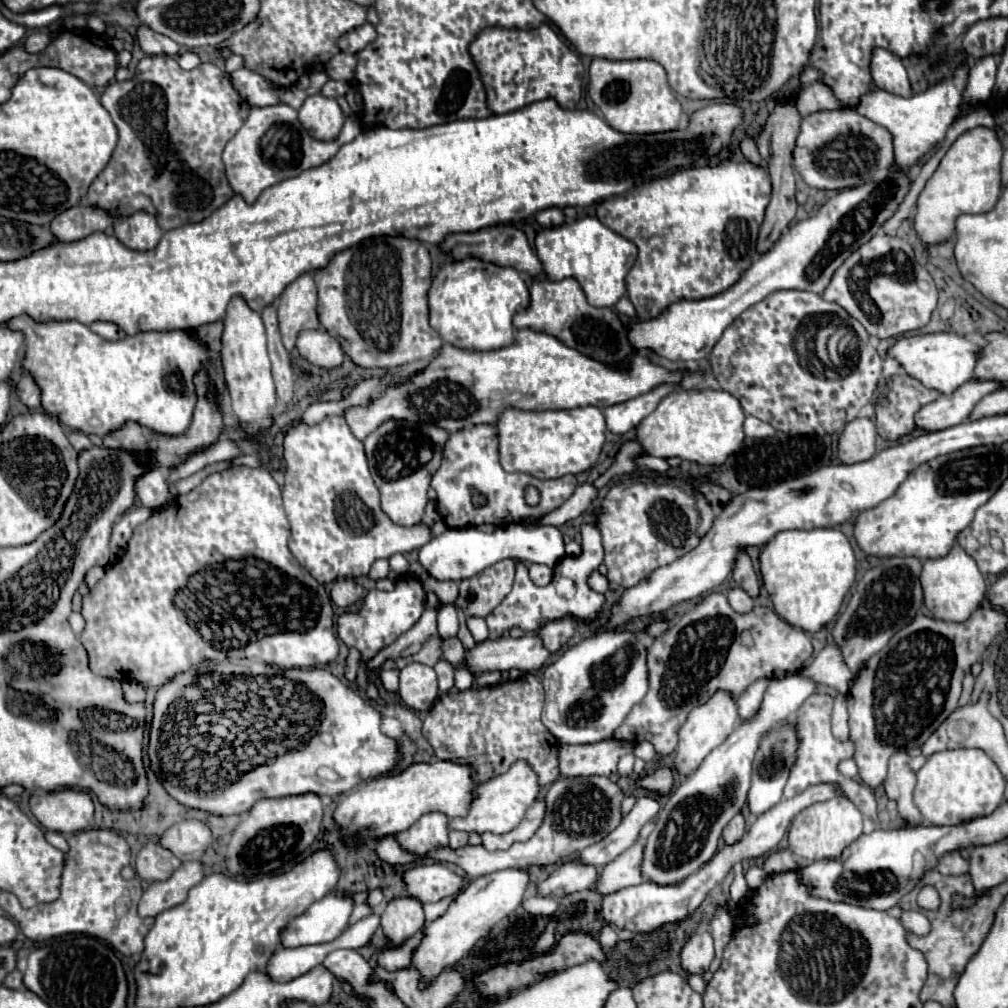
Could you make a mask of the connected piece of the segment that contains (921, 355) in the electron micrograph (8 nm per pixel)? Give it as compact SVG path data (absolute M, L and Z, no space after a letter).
M937 332L937 334L923 334L913 338L901 338L891 350L889 356L901 362L905 372L927 388L939 390L941 394L955 392L961 384L975 380L975 366L981 358L981 346L973 344L965 336L953 332Z

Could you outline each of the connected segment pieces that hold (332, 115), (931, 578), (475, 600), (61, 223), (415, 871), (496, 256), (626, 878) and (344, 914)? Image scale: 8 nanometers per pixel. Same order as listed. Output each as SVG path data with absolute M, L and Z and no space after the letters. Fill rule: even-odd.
M321 94L309 96L299 108L299 120L303 128L315 140L331 142L339 138L339 132L345 124L345 112L341 110L335 98L327 98Z
M959 544L953 546L953 552L949 552L949 556L943 556L941 560L923 562L921 586L923 586L925 606L933 612L935 618L945 622L965 622L979 608L987 590L985 578L977 570L975 560L967 556Z
M501 560L477 576L459 582L459 596L453 602L455 608L461 608L465 616L485 618L495 606L503 602L503 598L511 592L515 576L515 562ZM483 578L489 578L489 584L483 584Z
M73 206L61 212L51 222L51 232L63 244L83 240L93 232L103 232L113 224L111 216L101 208L87 208L87 206Z
M419 864L403 872L407 894L425 902L439 902L465 886L465 878L445 864Z
M493 226L493 228L483 228L479 232L447 236L441 246L443 246L443 250L451 252L455 260L461 260L461 256L481 256L481 260L489 260L491 264L517 268L517 272L525 272L529 276L537 276L543 272L543 264L537 258L537 254L533 252L533 248L529 246L527 236L513 226Z
M637 842L637 844L633 844L633 848L627 848L623 854L619 854L613 862L609 862L601 870L599 880L595 882L593 890L597 894L605 896L605 894L613 894L621 888L641 884L643 882L641 874L639 874L641 852L643 852L643 842Z
M327 894L325 898L313 902L301 916L293 918L281 930L283 948L331 942L345 930L351 910L351 898L341 894Z

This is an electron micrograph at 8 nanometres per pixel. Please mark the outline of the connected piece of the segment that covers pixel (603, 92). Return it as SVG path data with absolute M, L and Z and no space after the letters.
M593 58L589 66L591 100L601 110L611 128L623 134L657 134L677 130L681 120L681 104L669 88L663 66L655 60L605 60Z

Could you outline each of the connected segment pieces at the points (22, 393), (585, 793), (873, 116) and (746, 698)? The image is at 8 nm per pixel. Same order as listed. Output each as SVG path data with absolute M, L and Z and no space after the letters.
M23 374L21 380L17 382L17 392L21 402L29 408L29 410L39 410L41 408L41 390L35 382L35 378L31 374Z
M589 776L589 778L559 778L555 780L547 794L543 796L543 802L547 806L543 824L535 832L533 838L527 842L517 842L509 850L497 850L487 852L481 844L479 846L465 846L453 852L451 848L437 848L427 854L427 858L451 862L459 866L471 880L499 872L505 868L531 868L531 866L547 866L555 864L559 860L565 860L587 846L599 842L605 838L607 832L615 830L623 818L621 814L621 800L623 790L617 786L613 778L607 776Z
M961 64L959 68L955 68L955 72L949 78L911 98L901 98L889 92L873 90L869 92L869 96L861 98L861 104L855 110L867 116L869 120L881 124L893 134L895 162L901 168L909 168L945 138L947 128L961 114L961 100L963 100L963 90L967 86L967 78L969 78L969 64Z
M757 680L753 682L739 698L737 698L737 714L739 714L739 724L751 720L763 702L763 694L767 690L767 682L769 680Z

